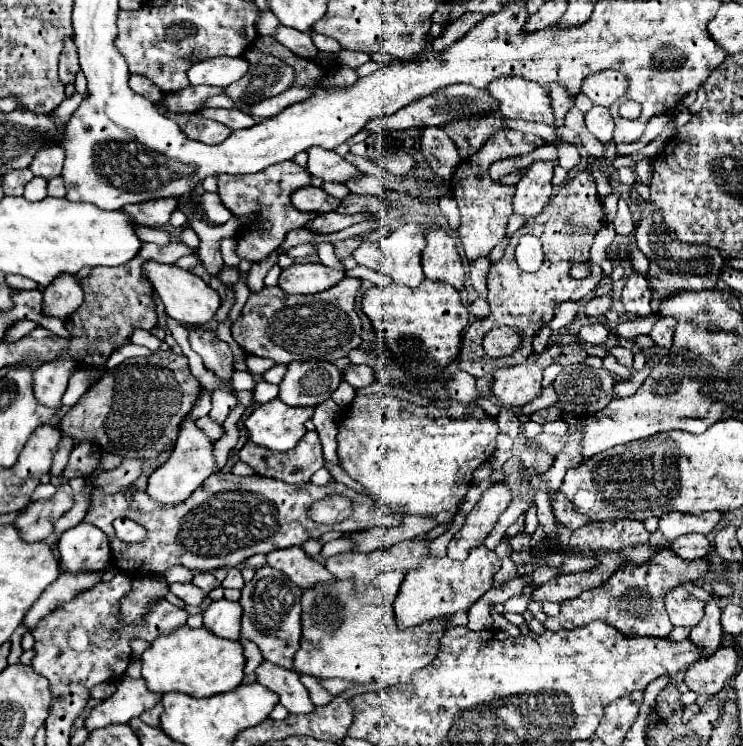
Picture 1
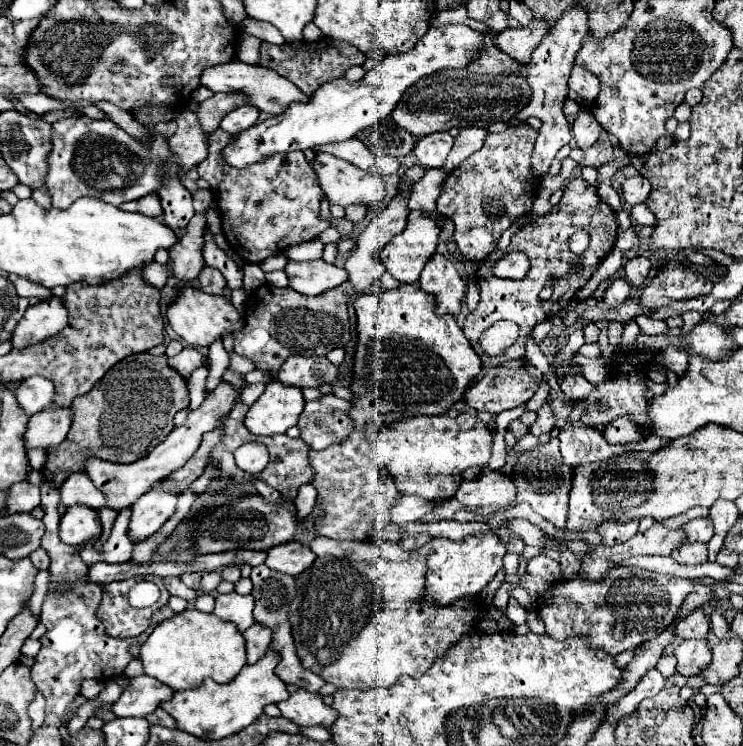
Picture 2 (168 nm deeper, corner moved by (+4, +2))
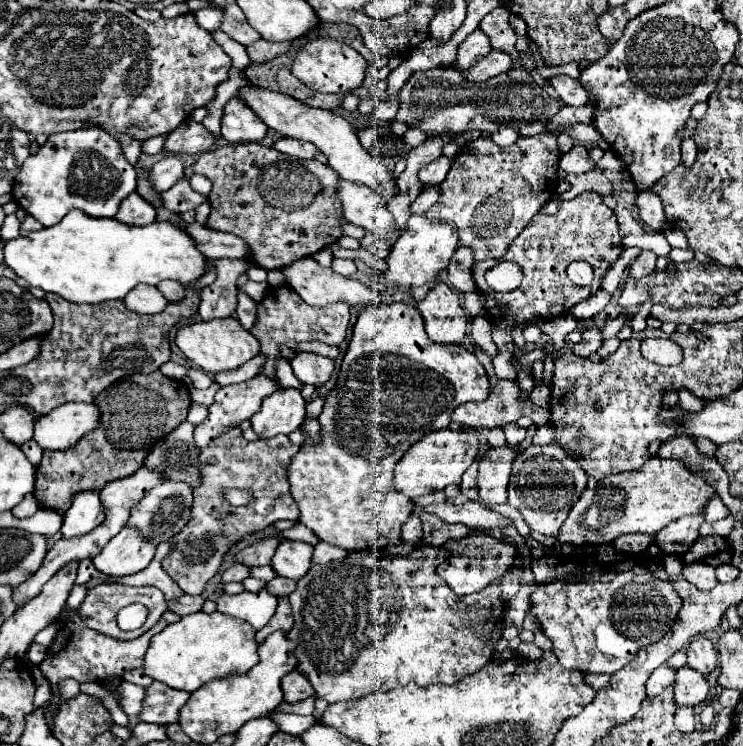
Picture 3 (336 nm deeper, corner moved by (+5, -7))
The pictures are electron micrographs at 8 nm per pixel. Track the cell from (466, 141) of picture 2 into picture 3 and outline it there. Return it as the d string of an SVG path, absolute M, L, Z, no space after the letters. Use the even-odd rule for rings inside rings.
M428 185L428 187L424 187L422 191L420 191L420 195L416 197L416 201L412 203L412 213L416 213L416 215L422 215L422 213L426 213L436 201L438 201L438 191L440 187L438 185Z

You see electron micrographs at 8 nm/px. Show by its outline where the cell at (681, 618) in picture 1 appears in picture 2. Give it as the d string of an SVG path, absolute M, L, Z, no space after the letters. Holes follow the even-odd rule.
M697 610L697 612L689 614L687 618L683 618L681 622L677 622L675 634L677 634L681 640L707 640L709 620L707 620L707 616L703 614L703 610Z

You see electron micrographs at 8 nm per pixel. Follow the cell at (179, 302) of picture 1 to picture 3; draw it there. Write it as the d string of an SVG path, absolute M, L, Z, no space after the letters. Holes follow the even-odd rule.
M234 317L188 323L188 325L178 329L176 345L196 367L200 367L200 369L204 369L206 373L212 373L212 375L218 373L218 371L224 371L224 369L234 369L234 367L246 363L248 359L256 357L258 351L260 351L258 339L254 339L254 335L250 335Z

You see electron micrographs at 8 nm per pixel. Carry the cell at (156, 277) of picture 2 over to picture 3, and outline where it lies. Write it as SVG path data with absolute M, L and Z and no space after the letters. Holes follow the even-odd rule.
M138 285L124 297L124 305L130 311L136 311L142 315L160 313L166 307L166 303L168 303L166 297L158 291L158 287L152 287L152 285Z

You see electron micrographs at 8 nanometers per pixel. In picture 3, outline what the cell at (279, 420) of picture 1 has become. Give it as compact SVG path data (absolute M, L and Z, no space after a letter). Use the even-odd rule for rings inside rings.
M278 389L262 401L260 411L250 419L252 429L260 439L290 435L302 425L306 403L296 389Z

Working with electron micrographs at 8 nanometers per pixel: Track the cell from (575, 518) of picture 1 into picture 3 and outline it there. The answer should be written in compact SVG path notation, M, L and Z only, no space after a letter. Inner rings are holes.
M550 443L544 447L532 445L526 451L522 451L512 465L508 503L522 513L524 521L530 525L532 531L558 537L562 523L566 521L574 503L580 499L584 487L586 487L584 469L580 467L578 461L570 459L558 443Z

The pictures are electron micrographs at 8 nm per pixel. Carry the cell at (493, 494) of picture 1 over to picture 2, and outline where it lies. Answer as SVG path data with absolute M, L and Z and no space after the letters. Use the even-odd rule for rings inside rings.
M485 466L475 480L459 484L455 498L467 508L485 504L511 504L515 500L515 484L503 470L491 470Z

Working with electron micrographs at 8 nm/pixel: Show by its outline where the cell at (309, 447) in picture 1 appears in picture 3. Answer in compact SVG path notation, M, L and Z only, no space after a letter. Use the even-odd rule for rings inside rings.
M238 427L222 433L220 437L216 437L216 441L210 443L210 447L206 447L200 453L200 485L198 489L194 489L194 505L192 505L192 519L188 521L188 525L174 537L174 549L172 553L162 561L164 571L178 583L178 587L188 593L188 595L200 595L204 591L204 585L208 579L214 577L214 573L220 567L220 561L224 557L224 553L228 551L228 547L238 541L244 535L250 535L254 531L260 531L268 525L272 525L278 519L292 519L296 521L300 517L298 505L294 501L294 497L290 495L290 483L288 483L288 465L292 461L292 457L300 451L298 445L290 443L288 437L272 437L270 441L246 441L242 437L242 431ZM250 487L254 491L254 501L246 507L232 507L222 491L226 489L244 489Z

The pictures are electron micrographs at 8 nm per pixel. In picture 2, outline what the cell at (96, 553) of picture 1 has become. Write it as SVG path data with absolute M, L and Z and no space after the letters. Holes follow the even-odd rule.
M73 504L67 508L67 512L61 518L59 536L65 544L71 544L71 546L85 544L87 540L99 536L99 532L101 532L99 510L91 506Z

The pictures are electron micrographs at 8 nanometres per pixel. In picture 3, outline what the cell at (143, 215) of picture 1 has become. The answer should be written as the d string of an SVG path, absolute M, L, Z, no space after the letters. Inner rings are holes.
M132 193L126 201L122 201L114 219L126 225L150 225L156 221L156 209L138 193Z

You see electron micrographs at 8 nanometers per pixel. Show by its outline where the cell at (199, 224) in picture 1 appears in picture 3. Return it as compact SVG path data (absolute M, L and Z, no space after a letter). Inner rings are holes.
M218 259L218 279L204 287L200 293L200 317L204 321L222 319L234 315L236 309L236 285L238 277L246 271L246 263L240 259Z

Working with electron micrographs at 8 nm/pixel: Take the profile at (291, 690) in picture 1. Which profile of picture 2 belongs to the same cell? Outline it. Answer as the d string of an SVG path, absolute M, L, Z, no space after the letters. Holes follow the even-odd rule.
M289 684L287 690L289 690L287 702L277 704L281 714L287 720L291 720L299 726L321 726L321 728L331 730L331 726L337 720L335 708L323 704L319 694L307 692L295 684Z

